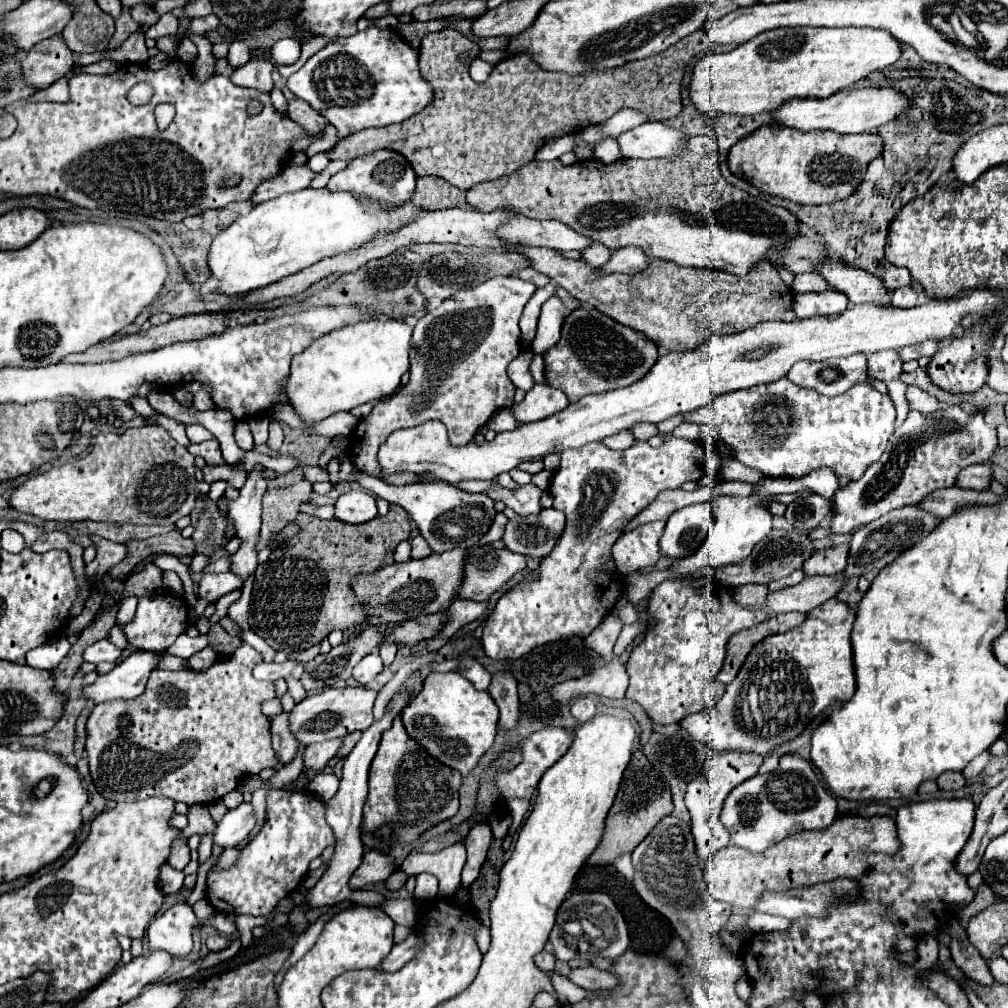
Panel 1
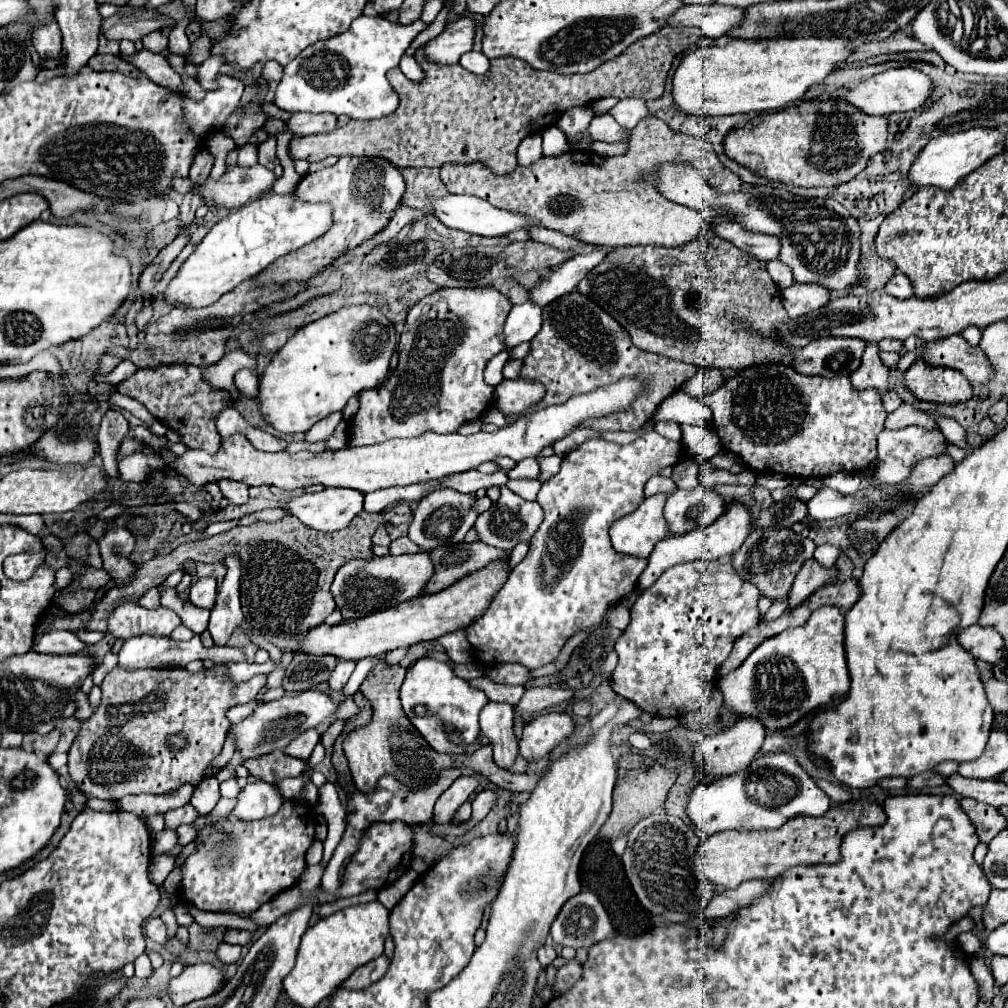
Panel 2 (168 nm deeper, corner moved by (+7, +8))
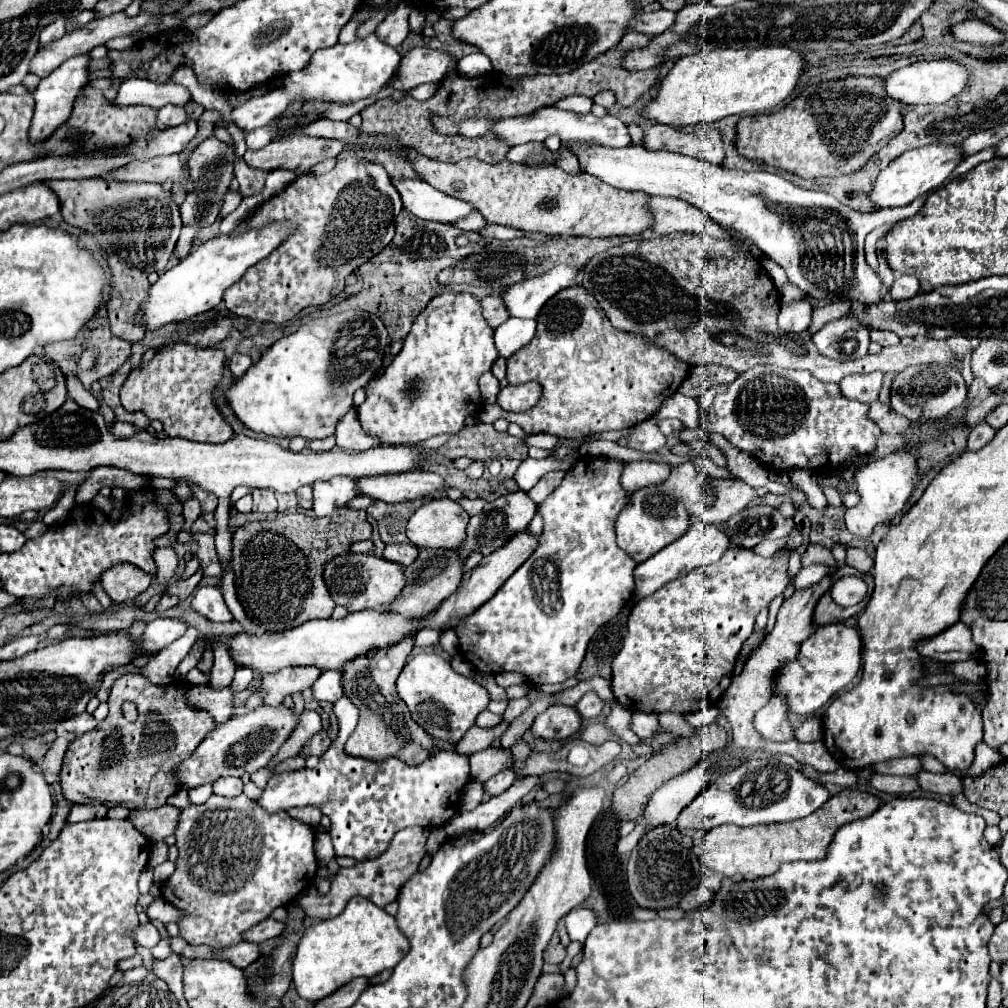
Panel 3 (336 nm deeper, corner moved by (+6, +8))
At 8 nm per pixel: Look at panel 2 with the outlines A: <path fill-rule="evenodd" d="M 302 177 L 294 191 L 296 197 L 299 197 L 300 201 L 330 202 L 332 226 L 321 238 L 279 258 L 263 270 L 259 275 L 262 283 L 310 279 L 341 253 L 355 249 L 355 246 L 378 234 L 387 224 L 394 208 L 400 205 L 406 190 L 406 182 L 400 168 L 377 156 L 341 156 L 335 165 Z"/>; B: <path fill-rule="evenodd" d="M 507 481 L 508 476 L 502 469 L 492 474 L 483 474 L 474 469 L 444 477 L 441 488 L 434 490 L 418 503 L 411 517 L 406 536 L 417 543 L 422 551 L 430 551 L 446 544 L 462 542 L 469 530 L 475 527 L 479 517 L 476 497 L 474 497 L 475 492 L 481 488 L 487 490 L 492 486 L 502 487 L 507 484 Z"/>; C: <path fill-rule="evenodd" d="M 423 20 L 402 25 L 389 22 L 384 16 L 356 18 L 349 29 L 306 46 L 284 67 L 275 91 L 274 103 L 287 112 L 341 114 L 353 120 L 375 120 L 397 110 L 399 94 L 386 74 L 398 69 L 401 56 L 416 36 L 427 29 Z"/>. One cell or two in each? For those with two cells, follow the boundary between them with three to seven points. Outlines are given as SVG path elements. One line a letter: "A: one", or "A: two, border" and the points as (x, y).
A: one
B: two, border (441, 488), (450, 487), (459, 492), (473, 495)
C: one

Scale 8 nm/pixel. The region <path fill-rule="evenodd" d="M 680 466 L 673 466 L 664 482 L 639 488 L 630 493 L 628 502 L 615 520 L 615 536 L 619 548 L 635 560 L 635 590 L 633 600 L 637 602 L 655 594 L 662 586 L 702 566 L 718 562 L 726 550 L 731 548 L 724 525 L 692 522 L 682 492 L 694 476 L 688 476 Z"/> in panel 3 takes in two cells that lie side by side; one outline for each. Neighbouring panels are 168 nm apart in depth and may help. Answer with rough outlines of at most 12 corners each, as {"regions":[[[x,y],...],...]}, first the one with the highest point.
{"regions":[[[694,476],[630,493],[617,544],[637,564],[681,538],[692,521],[681,494]],[[692,522],[637,564],[634,602],[730,548],[724,525]]]}

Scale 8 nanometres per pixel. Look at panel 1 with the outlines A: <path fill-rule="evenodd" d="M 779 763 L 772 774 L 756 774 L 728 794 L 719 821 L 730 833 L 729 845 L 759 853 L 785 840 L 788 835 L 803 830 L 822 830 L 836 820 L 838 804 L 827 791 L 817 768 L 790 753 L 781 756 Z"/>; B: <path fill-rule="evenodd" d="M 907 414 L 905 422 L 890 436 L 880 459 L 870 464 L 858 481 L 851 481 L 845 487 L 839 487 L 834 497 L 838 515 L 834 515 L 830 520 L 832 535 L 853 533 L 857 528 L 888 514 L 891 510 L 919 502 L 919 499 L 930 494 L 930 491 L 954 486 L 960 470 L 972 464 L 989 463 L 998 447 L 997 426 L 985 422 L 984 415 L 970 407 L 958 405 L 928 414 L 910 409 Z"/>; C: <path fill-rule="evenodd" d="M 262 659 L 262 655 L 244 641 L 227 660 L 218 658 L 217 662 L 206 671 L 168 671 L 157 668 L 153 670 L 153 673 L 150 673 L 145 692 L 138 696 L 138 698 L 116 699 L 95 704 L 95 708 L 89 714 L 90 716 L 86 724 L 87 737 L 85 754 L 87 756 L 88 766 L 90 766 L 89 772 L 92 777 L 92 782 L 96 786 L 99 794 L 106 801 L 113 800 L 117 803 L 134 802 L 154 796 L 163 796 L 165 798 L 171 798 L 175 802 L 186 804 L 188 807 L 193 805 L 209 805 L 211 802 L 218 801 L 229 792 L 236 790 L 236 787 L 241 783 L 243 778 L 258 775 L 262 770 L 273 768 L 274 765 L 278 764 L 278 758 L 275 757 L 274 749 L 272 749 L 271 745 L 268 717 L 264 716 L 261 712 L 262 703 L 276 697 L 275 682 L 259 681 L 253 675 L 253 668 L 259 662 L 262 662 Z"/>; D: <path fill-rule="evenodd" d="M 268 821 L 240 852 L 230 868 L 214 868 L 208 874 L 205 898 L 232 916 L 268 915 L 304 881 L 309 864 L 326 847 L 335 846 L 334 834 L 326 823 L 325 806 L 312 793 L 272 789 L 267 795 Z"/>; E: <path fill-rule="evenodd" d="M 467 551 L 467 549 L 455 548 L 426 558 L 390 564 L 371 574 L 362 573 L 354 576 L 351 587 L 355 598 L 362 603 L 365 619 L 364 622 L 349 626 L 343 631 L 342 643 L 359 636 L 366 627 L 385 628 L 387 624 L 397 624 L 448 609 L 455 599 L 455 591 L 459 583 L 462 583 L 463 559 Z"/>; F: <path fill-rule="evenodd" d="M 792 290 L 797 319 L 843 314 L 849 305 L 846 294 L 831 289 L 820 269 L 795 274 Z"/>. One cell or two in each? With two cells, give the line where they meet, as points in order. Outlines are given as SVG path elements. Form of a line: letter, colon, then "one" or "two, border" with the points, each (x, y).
A: one
B: one
C: one
D: one
E: one
F: two, border (830, 289), (811, 291), (793, 293)

